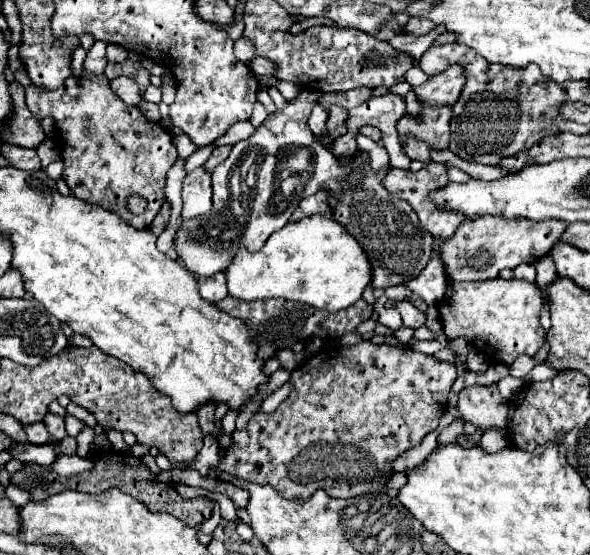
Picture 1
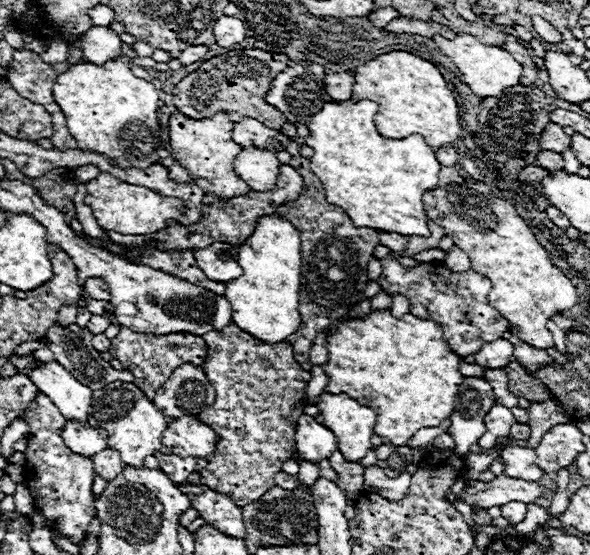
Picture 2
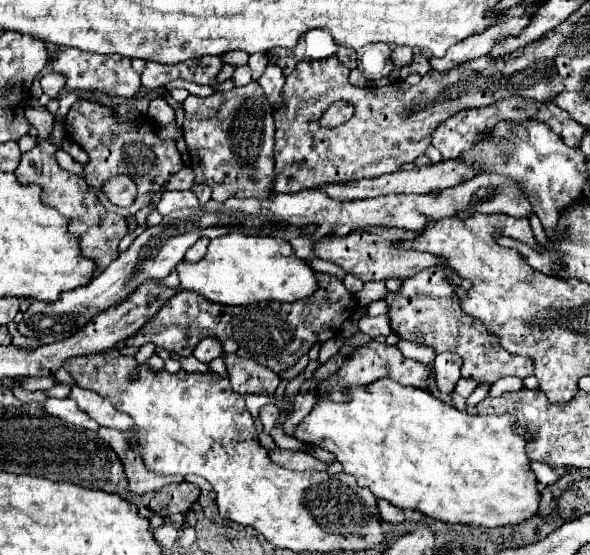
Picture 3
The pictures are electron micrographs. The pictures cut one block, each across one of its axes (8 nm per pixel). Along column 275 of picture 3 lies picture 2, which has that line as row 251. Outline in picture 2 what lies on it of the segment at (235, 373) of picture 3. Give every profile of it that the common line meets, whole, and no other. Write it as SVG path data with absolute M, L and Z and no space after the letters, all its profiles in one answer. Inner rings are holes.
M378 244L372 252L374 258L382 262L382 276L378 284L388 294L404 294L412 306L410 314L434 320L444 330L444 340L458 356L468 356L480 350L488 340L498 340L506 330L510 330L510 322L504 320L492 306L488 306L488 292L492 288L490 280L478 272L450 272L442 264L420 264L414 270L406 270L392 254L390 248Z

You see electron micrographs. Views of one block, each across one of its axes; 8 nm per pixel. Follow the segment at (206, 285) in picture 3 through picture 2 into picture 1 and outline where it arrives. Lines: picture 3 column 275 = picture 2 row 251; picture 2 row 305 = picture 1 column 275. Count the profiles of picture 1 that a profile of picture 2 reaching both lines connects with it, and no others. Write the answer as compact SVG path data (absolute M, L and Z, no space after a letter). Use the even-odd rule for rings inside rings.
M310 216L288 224L290 226L280 228L280 232L272 232L260 252L248 252L248 248L240 248L240 252L236 252L232 264L226 268L228 294L244 302L266 298L294 300L328 312L338 312L348 308L348 304L354 304L362 296L362 290L370 284L370 264L356 238L350 236L336 220L326 216Z

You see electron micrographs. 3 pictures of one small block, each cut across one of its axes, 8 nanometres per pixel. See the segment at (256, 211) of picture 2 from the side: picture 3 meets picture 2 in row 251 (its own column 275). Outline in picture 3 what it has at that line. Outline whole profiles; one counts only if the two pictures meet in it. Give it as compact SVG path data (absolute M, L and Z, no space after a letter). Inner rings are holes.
M250 82L228 92L216 92L208 98L188 96L184 100L184 138L190 152L190 168L196 176L196 184L212 188L212 200L226 202L228 198L258 198L268 200L274 194L274 118L272 106L264 96L258 82Z

